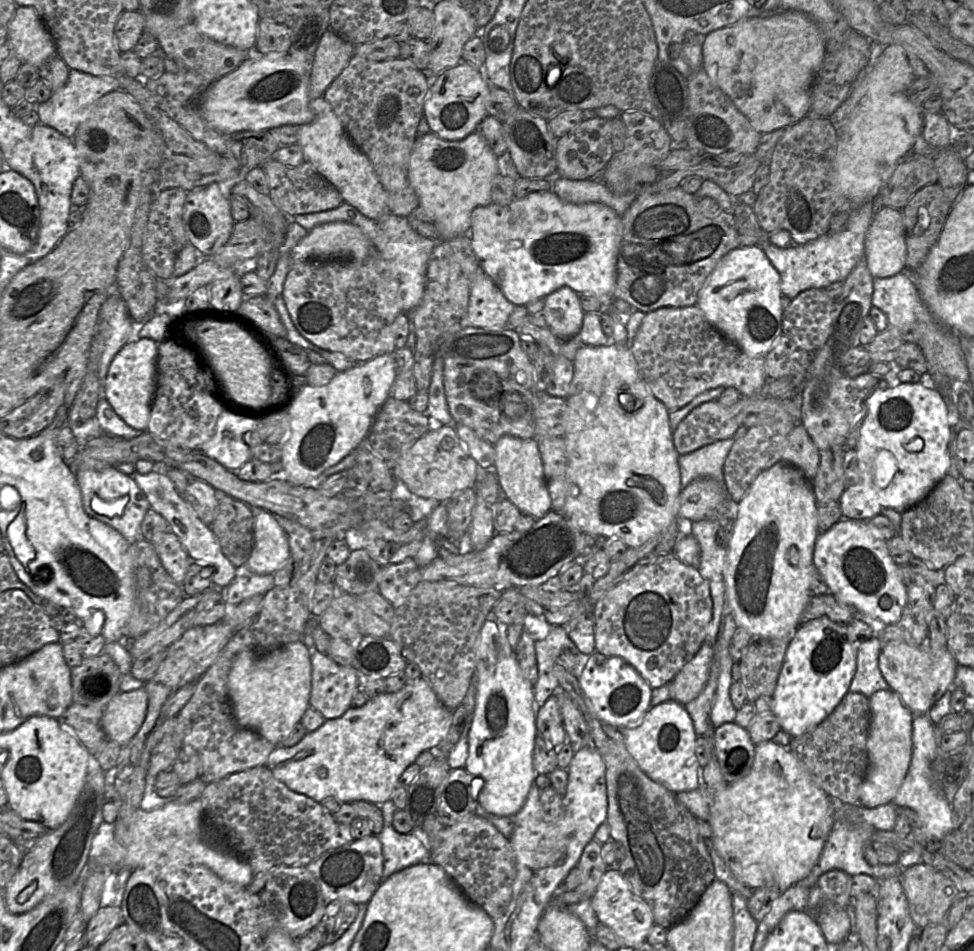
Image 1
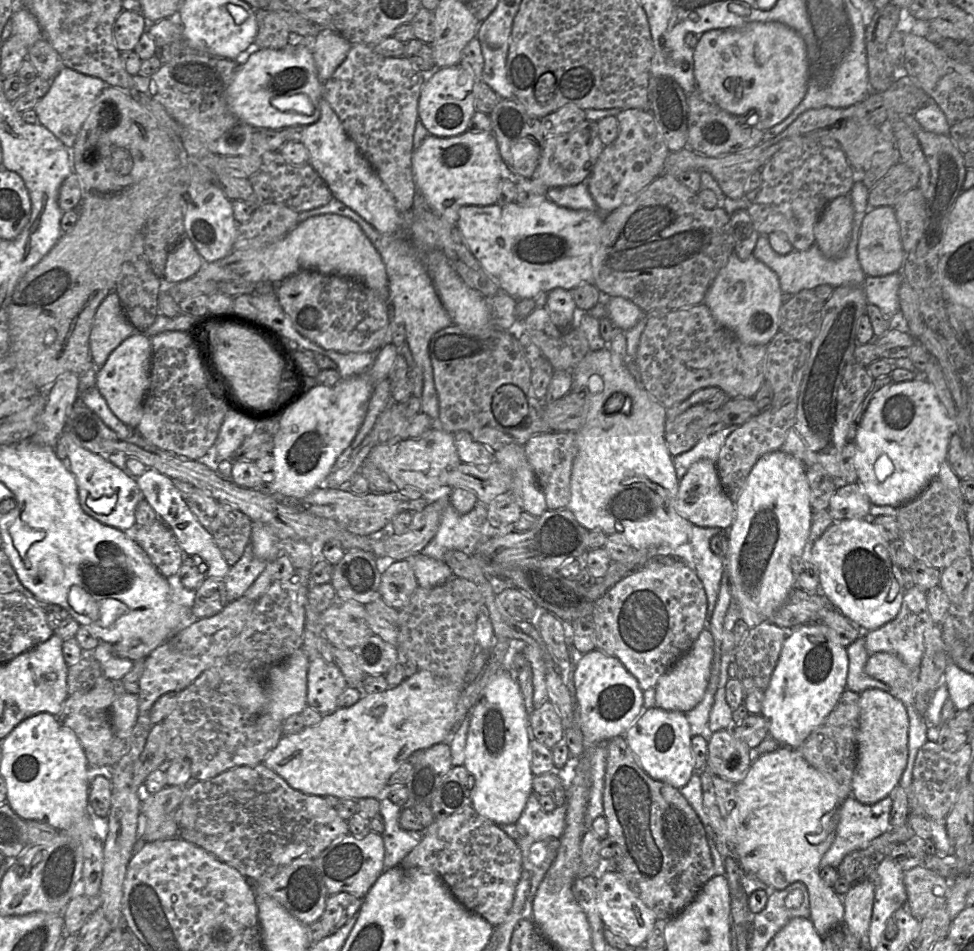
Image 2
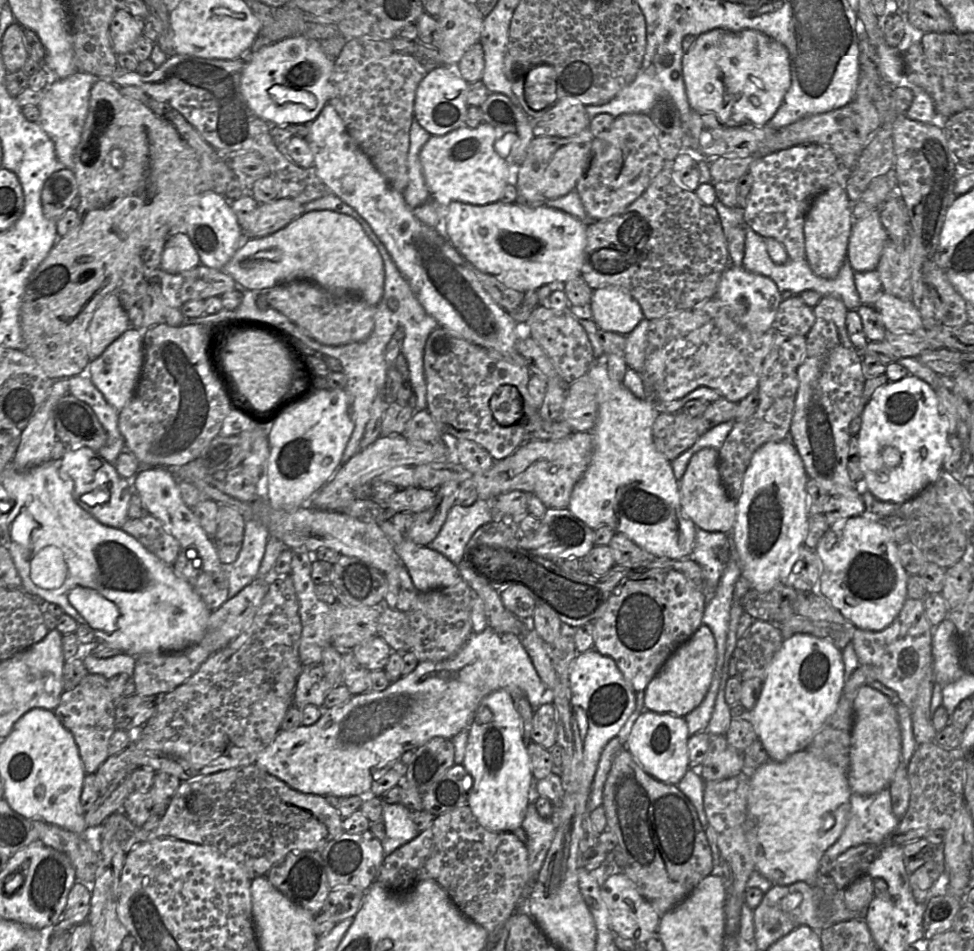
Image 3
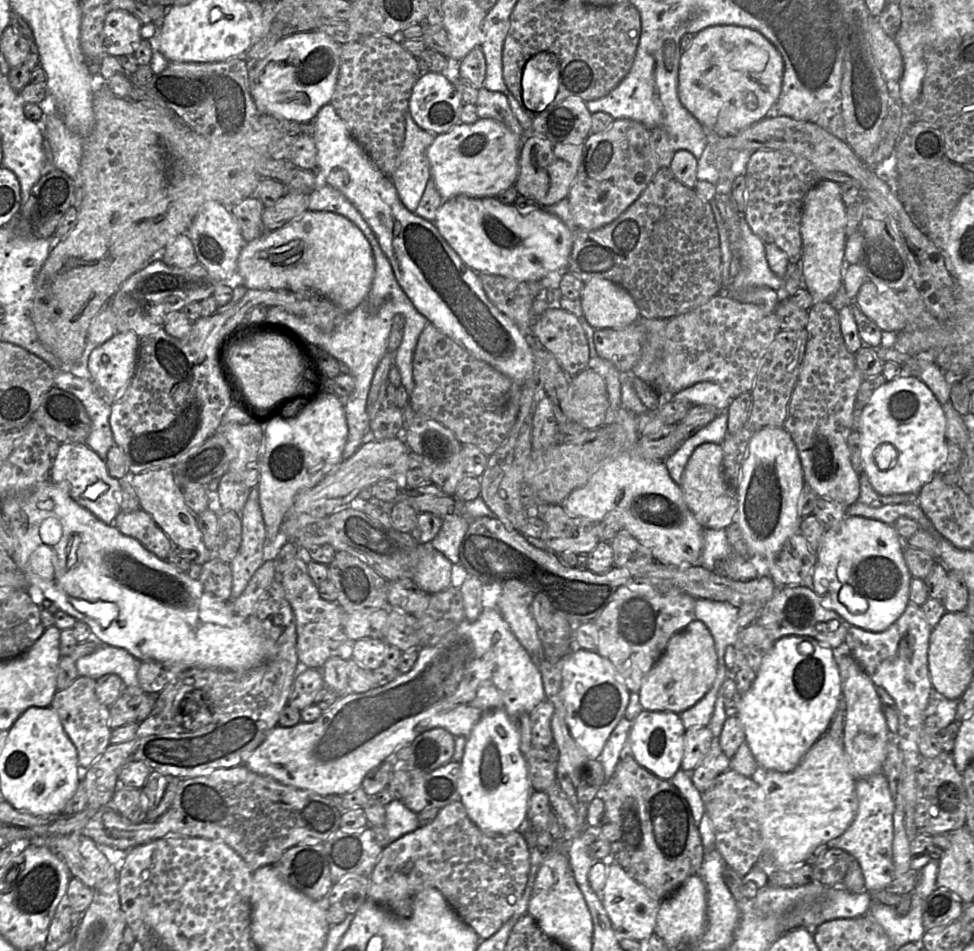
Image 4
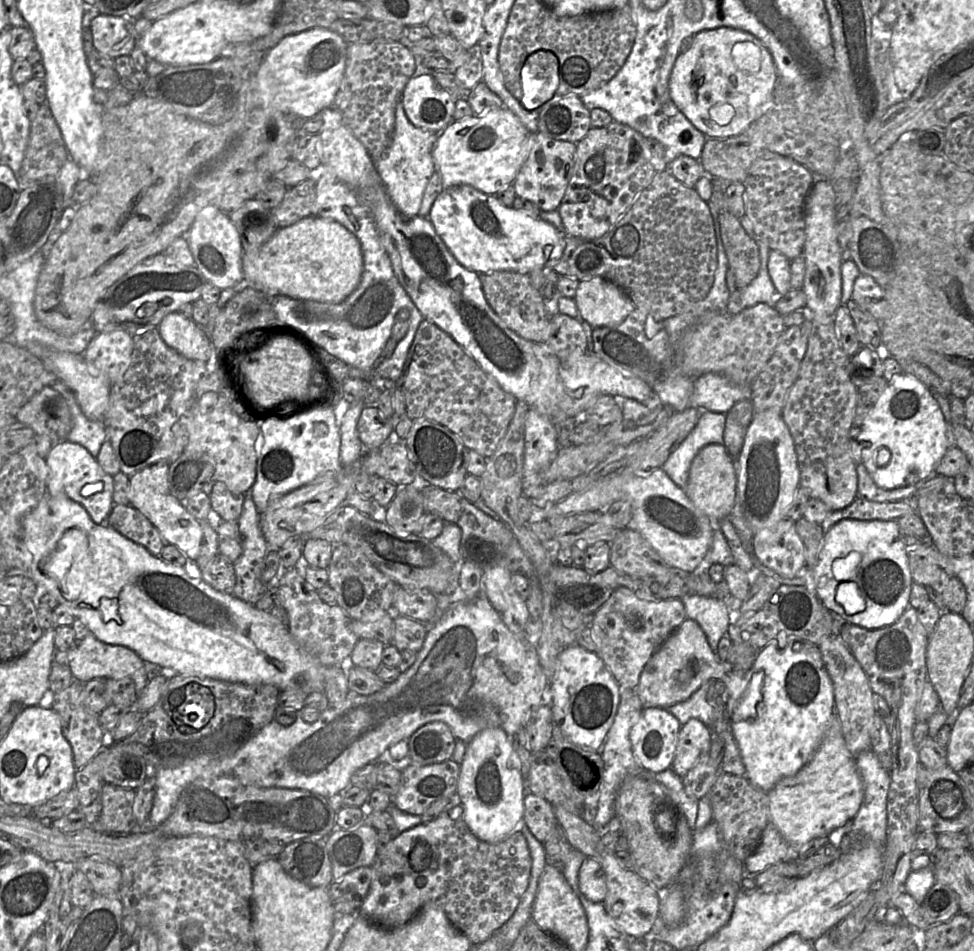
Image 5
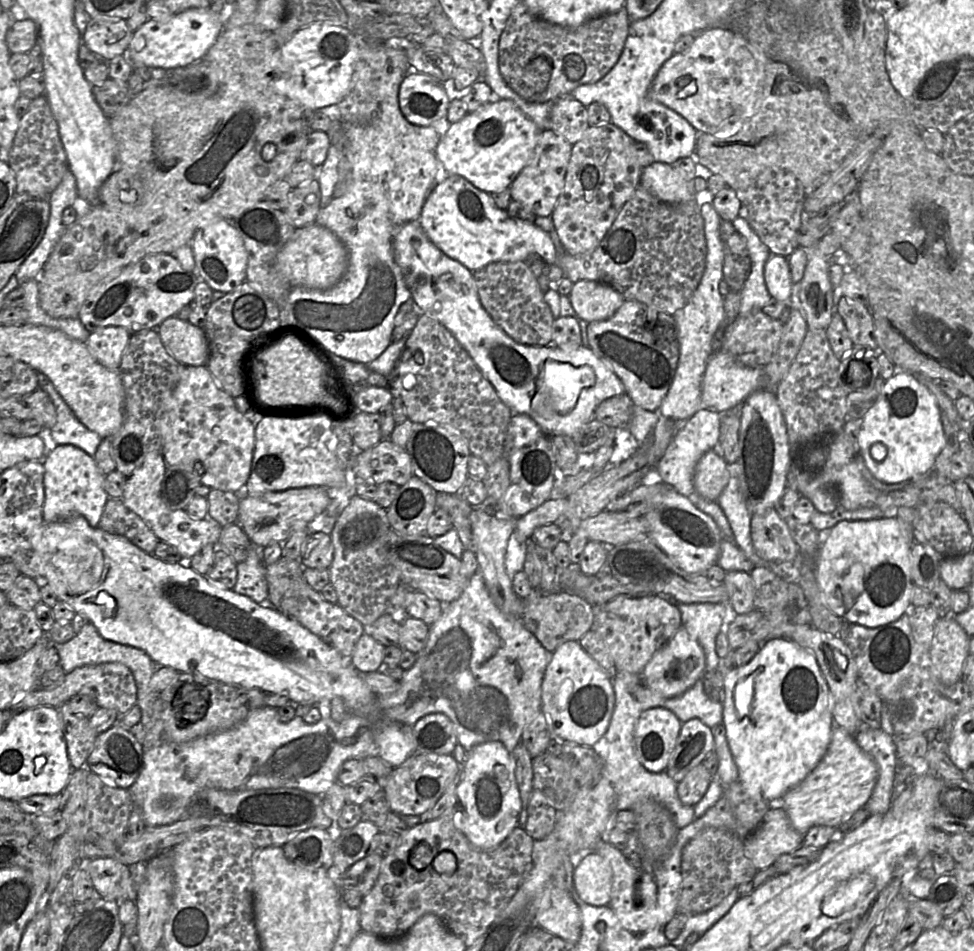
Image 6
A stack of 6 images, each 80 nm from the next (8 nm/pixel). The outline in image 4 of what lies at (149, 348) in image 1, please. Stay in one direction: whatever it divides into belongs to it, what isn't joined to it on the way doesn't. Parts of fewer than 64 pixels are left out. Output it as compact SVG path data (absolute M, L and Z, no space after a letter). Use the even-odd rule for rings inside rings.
M133 331L118 332L89 355L90 378L110 403L123 395L135 373L139 342Z

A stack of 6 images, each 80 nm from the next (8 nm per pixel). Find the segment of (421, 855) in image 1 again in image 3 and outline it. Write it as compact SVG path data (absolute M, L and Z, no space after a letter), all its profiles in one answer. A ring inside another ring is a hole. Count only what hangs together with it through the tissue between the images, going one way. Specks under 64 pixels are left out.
M382 801L385 838L382 840L384 856L416 838L420 831L410 818L410 810L401 803L388 804Z

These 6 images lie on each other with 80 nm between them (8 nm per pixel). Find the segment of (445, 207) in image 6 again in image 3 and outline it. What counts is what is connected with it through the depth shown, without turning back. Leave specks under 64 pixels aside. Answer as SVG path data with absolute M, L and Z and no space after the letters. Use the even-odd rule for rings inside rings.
M499 201L486 205L452 202L445 210L444 224L445 236L466 261L522 293L550 283L564 284L581 276L587 225L560 210L544 205L525 208Z

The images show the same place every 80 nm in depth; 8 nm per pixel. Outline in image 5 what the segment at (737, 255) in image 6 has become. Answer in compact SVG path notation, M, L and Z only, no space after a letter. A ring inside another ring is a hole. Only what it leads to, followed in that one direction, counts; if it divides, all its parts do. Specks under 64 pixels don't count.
M714 190L710 202L713 202L719 211L722 240L728 257L728 266L735 274L736 287L743 288L756 277L759 271L760 257L758 246L741 226L740 219L737 218L726 206L724 191Z

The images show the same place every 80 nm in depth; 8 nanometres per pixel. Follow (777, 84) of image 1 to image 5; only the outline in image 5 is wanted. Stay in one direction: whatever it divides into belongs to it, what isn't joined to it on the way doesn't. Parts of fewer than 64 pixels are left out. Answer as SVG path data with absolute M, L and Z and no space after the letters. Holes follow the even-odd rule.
M719 27L694 36L692 46L680 53L669 79L670 96L679 110L707 138L744 132L771 104L777 71L769 50L742 30Z

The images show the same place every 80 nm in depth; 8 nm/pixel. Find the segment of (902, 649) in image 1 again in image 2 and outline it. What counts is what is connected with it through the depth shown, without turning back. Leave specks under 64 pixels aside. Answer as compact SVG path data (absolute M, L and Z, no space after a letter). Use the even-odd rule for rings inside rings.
M877 652L869 655L864 671L868 676L888 685L892 695L905 706L914 705L920 667L906 665L895 654Z

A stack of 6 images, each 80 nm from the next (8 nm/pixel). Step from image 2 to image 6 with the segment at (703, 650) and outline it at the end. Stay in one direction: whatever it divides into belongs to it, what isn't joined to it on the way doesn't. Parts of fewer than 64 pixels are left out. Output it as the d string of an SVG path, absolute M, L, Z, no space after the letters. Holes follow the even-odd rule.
M681 626L672 638L652 656L641 677L644 684L655 694L673 698L682 695L698 680L702 680L705 666L706 658L702 647Z

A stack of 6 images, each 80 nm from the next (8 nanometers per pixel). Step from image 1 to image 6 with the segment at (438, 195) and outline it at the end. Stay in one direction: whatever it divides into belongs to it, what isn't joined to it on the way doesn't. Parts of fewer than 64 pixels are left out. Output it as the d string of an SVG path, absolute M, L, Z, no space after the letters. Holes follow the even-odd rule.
M511 100L491 101L478 110L466 114L461 120L450 123L436 147L436 157L449 175L465 178L481 191L492 194L511 186L533 156L540 129Z

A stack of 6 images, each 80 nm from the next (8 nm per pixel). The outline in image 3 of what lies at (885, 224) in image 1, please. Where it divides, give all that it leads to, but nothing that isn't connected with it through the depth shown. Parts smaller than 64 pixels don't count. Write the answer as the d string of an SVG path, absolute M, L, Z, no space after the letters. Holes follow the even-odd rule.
M880 209L855 221L847 251L847 259L854 271L875 271L888 239L889 234L882 224Z

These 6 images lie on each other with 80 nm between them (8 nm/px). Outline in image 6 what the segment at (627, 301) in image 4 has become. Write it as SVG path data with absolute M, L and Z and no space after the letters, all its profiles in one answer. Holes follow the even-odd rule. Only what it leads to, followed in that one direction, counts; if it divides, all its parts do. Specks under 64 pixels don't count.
M591 280L573 283L568 297L576 312L575 317L588 323L609 319L625 301L610 285Z

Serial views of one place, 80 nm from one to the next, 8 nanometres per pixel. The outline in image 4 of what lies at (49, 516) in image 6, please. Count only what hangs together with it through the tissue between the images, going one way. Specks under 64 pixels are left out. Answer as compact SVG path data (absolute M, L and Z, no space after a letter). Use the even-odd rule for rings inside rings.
M61 443L52 460L49 479L56 484L67 481L69 495L105 524L113 524L121 511L120 480L110 476L105 461L85 443Z

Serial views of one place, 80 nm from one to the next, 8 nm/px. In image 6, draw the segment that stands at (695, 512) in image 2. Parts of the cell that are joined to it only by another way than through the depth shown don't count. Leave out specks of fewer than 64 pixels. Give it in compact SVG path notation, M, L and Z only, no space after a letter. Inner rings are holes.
M711 449L696 464L693 476L694 488L703 498L716 502L729 477L728 464L723 456Z

